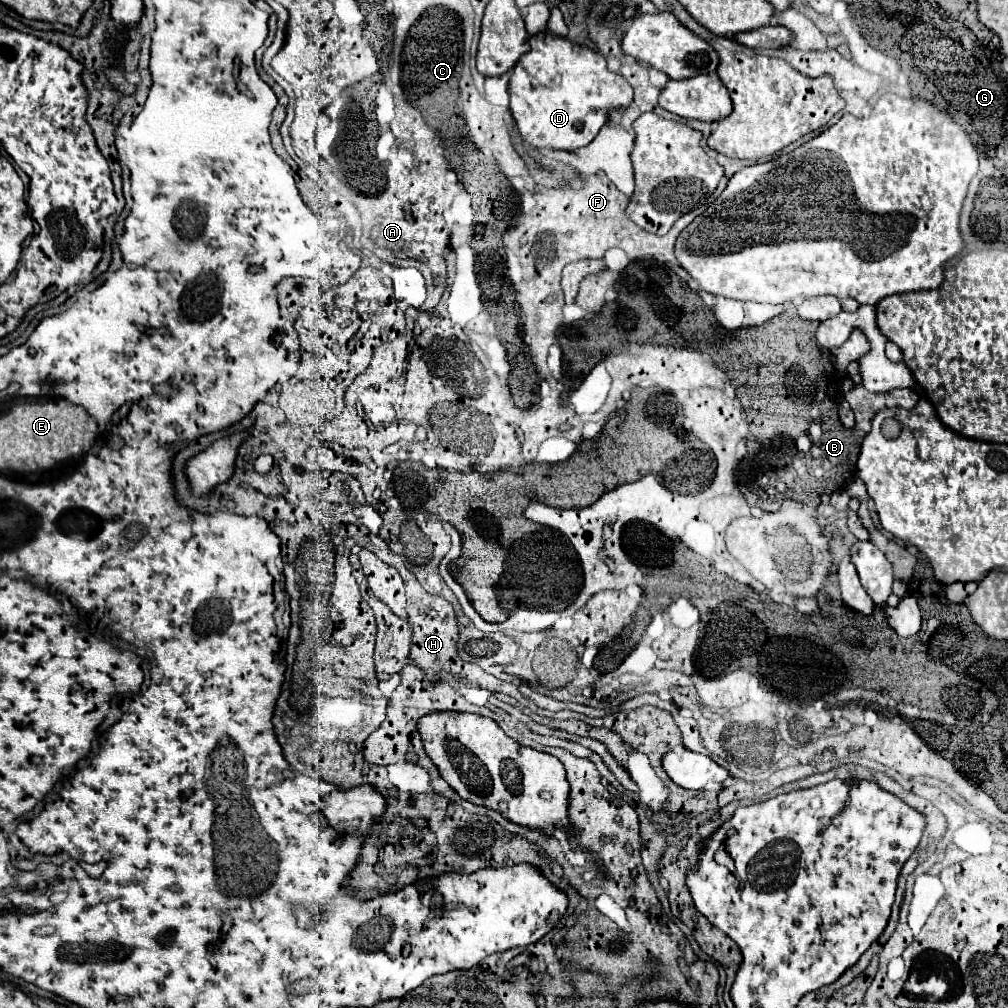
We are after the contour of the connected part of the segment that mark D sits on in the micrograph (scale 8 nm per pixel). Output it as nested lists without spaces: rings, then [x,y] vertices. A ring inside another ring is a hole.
[[[551,32],[535,34],[535,36],[531,36],[529,42],[531,42],[531,50],[519,58],[519,62],[511,70],[511,78],[509,78],[509,94],[511,94],[509,108],[511,108],[513,120],[515,120],[521,136],[539,148],[579,150],[579,148],[587,146],[599,134],[599,130],[607,124],[609,110],[625,108],[631,102],[631,96],[633,96],[631,86],[627,84],[627,80],[623,76],[609,72],[605,58],[587,46],[579,46],[579,44],[569,42],[567,38],[559,38]]]

